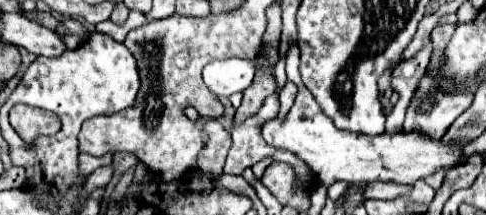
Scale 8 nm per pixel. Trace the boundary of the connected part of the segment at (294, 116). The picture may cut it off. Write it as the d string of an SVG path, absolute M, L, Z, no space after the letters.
M292 46L286 56L286 74L288 78L294 78L294 84L298 86L298 96L286 114L286 118L272 118L262 124L262 138L266 144L278 148L278 150L290 150L300 160L304 160L324 182L326 188L330 188L338 180L352 182L398 182L398 184L414 184L420 178L426 178L434 174L440 168L450 168L454 164L464 162L462 160L462 146L446 146L442 140L430 140L420 134L404 134L400 130L394 136L380 134L380 136L366 136L366 134L354 134L346 130L338 130L330 116L326 116L320 108L314 96L310 96L310 90L304 88L298 72L298 48Z

